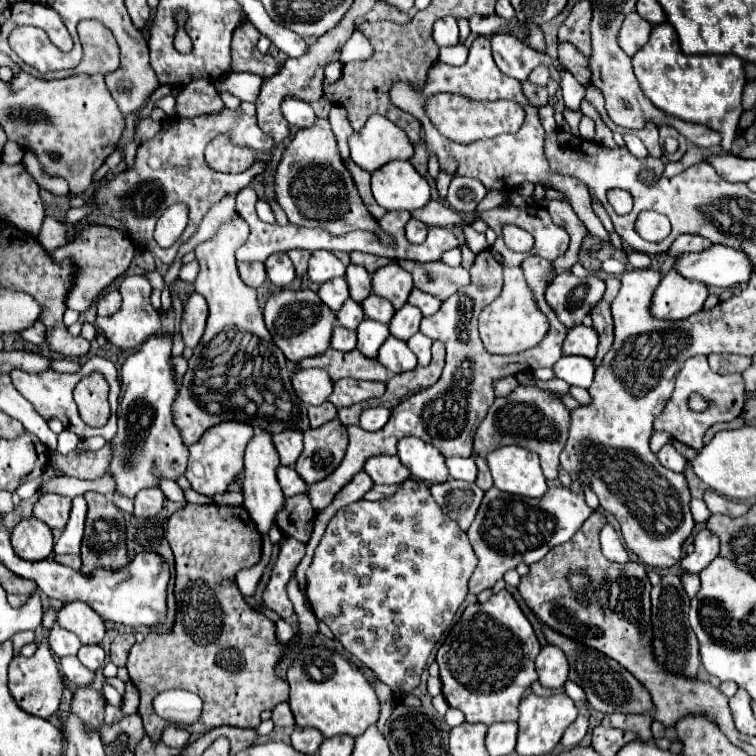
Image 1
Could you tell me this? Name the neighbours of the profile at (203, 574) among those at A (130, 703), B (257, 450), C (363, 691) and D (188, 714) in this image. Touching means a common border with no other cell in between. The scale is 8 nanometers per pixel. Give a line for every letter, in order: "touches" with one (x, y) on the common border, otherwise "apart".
A: touches (138, 694)
B: touches (252, 520)
C: touches (288, 689)
D: touches (185, 690)

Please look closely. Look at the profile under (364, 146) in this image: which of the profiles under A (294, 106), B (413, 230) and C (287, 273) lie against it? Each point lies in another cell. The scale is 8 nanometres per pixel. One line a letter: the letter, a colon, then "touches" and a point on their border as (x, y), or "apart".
A: apart
B: apart
C: apart

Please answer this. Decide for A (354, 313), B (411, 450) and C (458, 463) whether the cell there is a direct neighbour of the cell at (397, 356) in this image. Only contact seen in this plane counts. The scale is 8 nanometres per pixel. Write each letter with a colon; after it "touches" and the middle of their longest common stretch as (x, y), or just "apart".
A: apart
B: apart
C: apart

